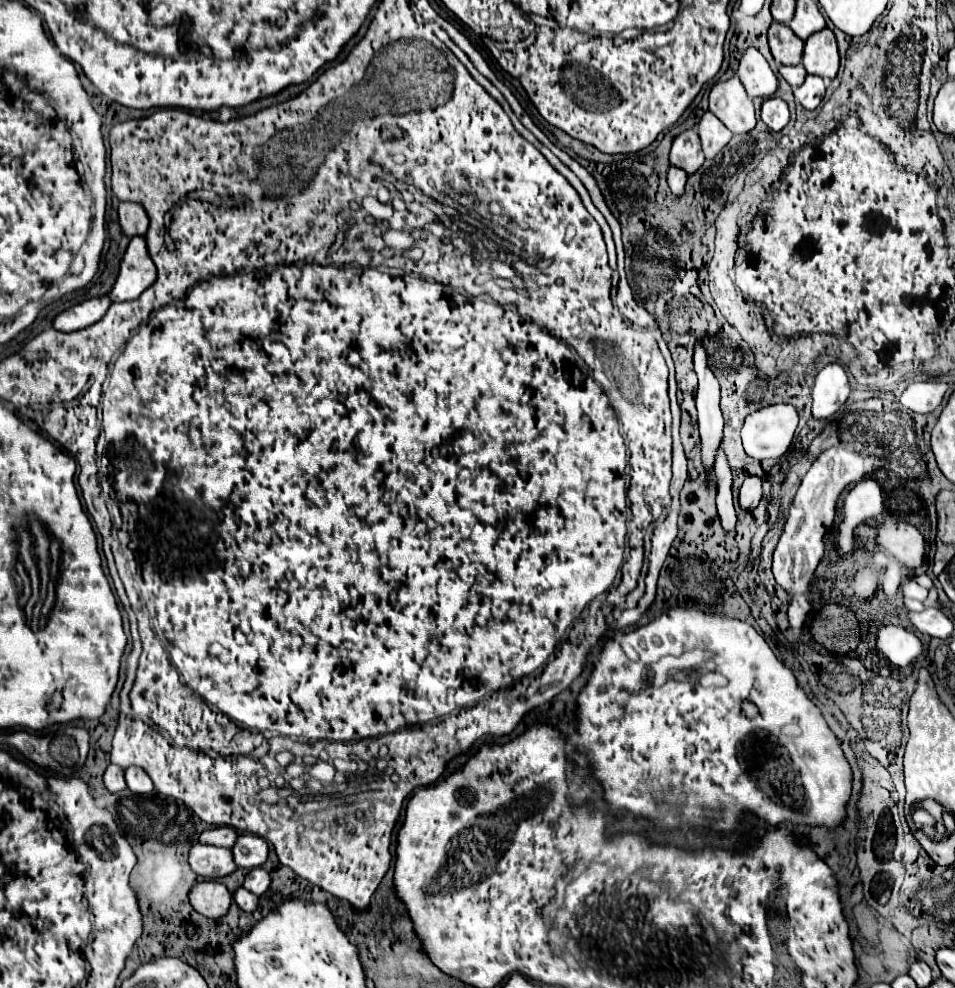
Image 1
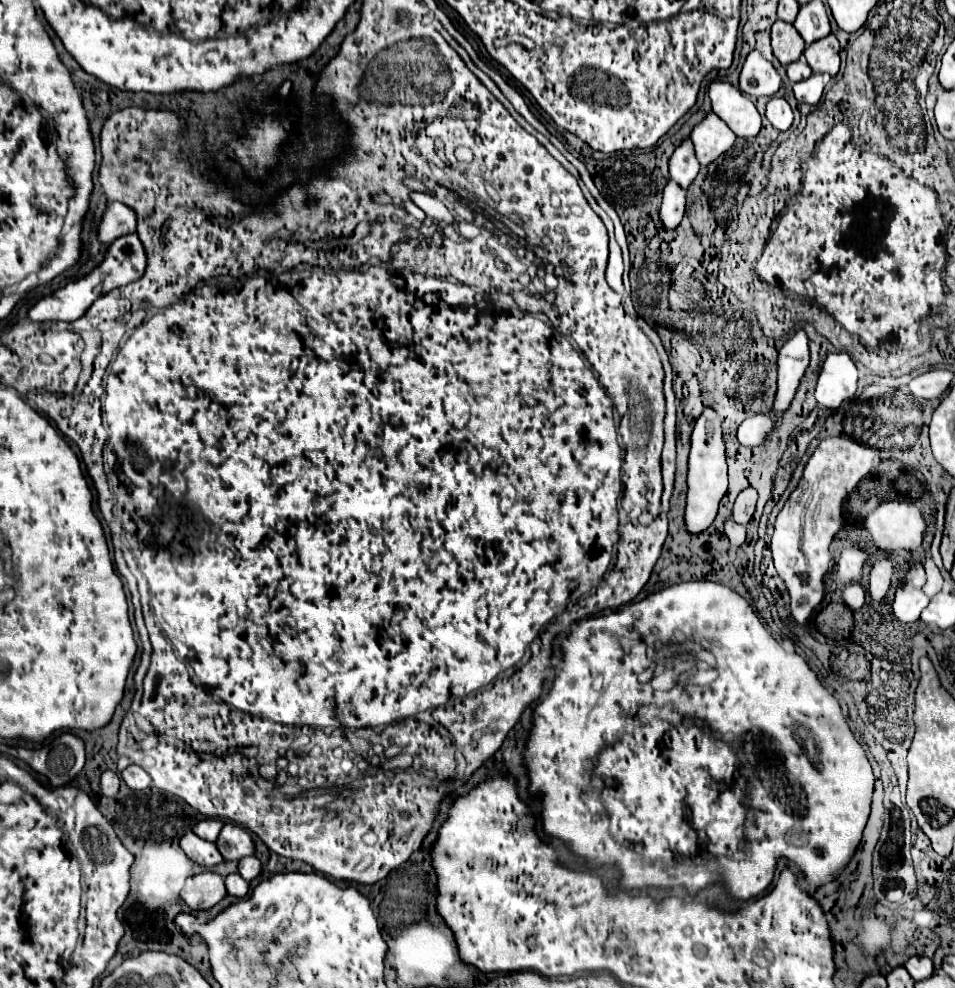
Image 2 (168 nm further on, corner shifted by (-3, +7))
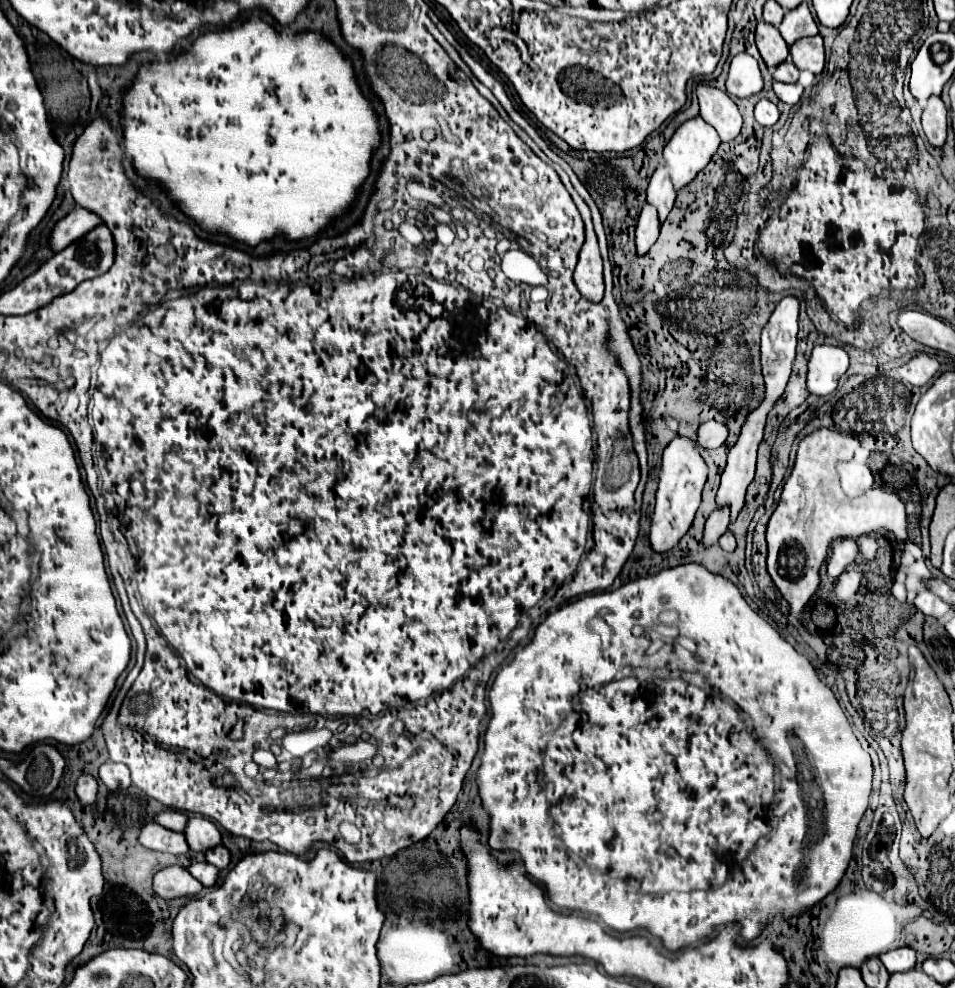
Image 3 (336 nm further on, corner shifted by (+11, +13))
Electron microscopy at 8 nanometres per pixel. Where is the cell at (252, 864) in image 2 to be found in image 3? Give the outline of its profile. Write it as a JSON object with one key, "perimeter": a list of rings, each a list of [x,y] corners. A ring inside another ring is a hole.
{"perimeter":[[[216,845],[216,847],[208,849],[204,855],[206,855],[206,861],[216,865],[218,869],[226,869],[228,863],[230,863],[230,853],[228,853],[228,849],[224,845]]]}

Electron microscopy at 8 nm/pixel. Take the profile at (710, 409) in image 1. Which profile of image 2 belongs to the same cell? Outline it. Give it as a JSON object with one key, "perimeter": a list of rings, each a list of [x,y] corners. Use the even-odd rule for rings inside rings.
{"perimeter":[[[706,407],[698,417],[696,427],[692,431],[692,449],[688,459],[688,497],[686,497],[686,529],[692,533],[700,533],[708,529],[718,513],[718,503],[726,493],[728,477],[726,477],[726,445],[722,439],[720,417],[712,407]]]}

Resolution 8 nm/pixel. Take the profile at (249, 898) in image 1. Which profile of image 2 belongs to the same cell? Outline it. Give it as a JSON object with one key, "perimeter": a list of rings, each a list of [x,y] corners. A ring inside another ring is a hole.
{"perimeter":[[[238,873],[228,875],[228,877],[224,879],[224,883],[226,883],[226,891],[228,891],[228,895],[238,897],[238,899],[246,897],[246,895],[248,895],[248,891],[250,891],[248,881],[246,881],[246,879],[242,879]]]}

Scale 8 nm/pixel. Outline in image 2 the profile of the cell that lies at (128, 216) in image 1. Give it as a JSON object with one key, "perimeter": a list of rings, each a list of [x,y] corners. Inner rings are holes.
{"perimeter":[[[110,203],[108,211],[100,221],[100,241],[112,243],[122,235],[136,233],[136,211],[124,203]]]}

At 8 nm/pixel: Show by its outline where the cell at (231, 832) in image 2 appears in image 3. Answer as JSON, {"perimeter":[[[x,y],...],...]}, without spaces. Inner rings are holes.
{"perimeter":[[[190,817],[184,827],[184,837],[192,851],[206,851],[222,843],[222,835],[218,827],[204,817]]]}

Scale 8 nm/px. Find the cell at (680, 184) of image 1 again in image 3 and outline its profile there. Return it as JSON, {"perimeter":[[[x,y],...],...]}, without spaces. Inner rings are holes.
{"perimeter":[[[644,205],[640,217],[638,217],[638,227],[636,227],[636,255],[642,257],[648,253],[648,249],[654,245],[660,233],[660,221],[656,215],[656,209],[650,205]]]}

